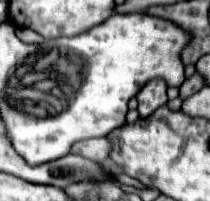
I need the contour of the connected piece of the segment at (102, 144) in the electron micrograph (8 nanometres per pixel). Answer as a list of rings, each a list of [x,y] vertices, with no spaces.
[[[91,138],[71,146],[71,154],[83,154],[83,158],[91,158],[95,162],[105,162],[109,158],[109,150],[111,144],[107,138]]]

